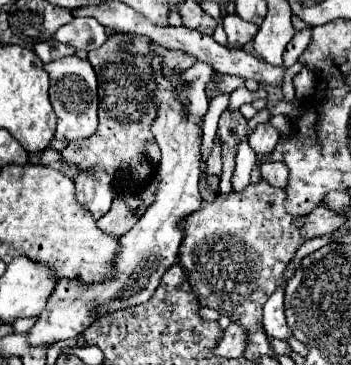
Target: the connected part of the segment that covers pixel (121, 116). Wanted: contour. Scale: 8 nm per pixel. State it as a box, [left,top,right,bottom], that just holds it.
[61,32,157,236]

